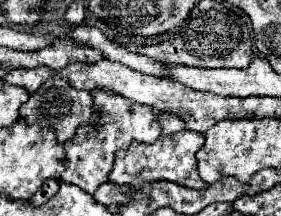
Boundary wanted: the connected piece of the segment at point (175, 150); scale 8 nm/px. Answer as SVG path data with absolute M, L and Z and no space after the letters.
M198 131L160 135L160 139L152 145L132 141L132 145L128 149L116 151L114 169L110 171L110 183L116 187L126 187L128 191L130 189L138 191L156 181L174 181L174 183L190 187L190 189L206 189L208 183L204 183L204 179L200 179L198 159L196 159L196 153L202 149L202 145L204 145L204 133L198 133Z

